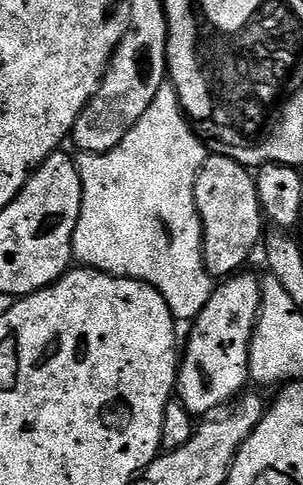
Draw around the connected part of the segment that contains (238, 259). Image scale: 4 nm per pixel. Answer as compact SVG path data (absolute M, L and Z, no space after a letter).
M209 154L196 178L194 197L204 230L206 269L214 277L237 274L251 257L252 250L255 247L257 250L266 226L253 172L230 157Z

